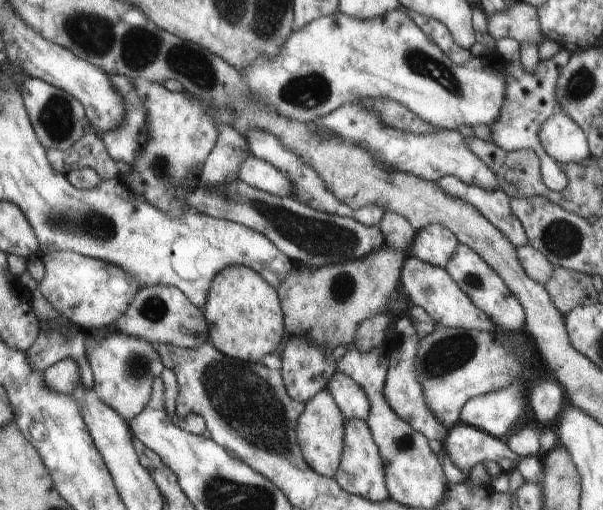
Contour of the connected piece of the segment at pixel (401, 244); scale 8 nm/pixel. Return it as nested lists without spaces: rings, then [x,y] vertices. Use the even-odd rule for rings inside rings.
[[[385,212],[385,216],[379,222],[379,228],[383,232],[385,246],[391,246],[395,250],[409,250],[417,234],[417,230],[411,226],[411,222],[405,216],[393,212]]]

